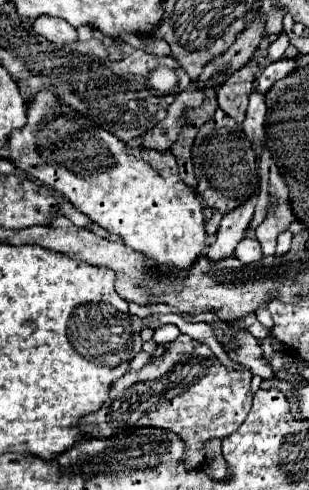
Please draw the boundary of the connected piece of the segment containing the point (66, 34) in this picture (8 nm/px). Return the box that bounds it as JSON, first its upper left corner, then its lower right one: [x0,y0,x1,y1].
[34,17,78,45]

